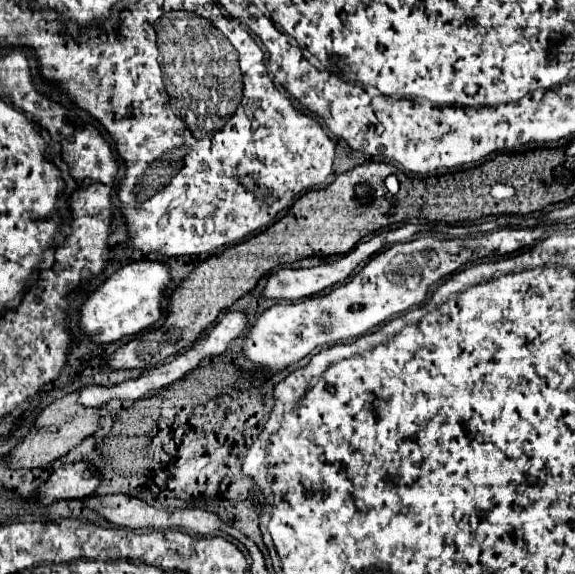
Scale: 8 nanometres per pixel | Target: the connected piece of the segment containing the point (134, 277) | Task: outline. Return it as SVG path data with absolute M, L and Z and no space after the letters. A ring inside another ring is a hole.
M135 261L113 273L81 307L79 327L93 341L109 343L121 337L139 335L157 325L163 317L163 295L171 283L171 265L163 261Z

